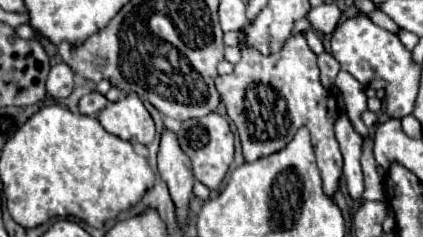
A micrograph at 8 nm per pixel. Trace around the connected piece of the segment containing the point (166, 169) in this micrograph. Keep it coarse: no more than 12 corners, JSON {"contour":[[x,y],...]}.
{"contour":[[161,133],[159,175],[177,217],[189,217],[193,169],[177,135]]}

